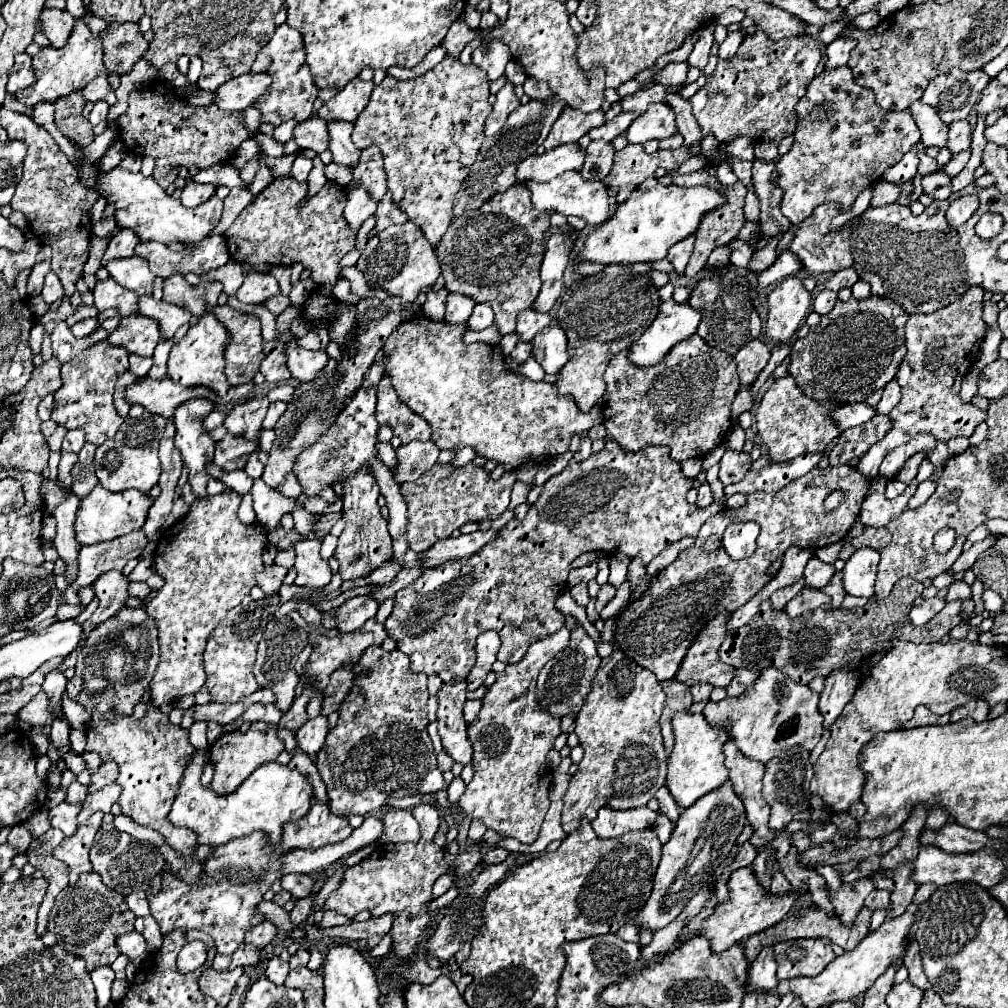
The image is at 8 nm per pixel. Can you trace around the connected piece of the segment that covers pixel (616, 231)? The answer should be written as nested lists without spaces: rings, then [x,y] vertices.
[[[656,184],[650,190],[634,190],[630,198],[618,206],[614,216],[602,224],[600,228],[592,230],[584,242],[584,258],[590,262],[654,262],[662,260],[668,248],[686,236],[694,234],[700,226],[704,214],[718,210],[726,204],[722,192],[712,190],[708,186],[662,186]]]

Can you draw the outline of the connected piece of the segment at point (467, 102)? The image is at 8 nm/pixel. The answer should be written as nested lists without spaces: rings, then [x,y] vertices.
[[[444,58],[436,68],[412,80],[394,80],[386,76],[372,92],[372,98],[364,112],[354,122],[352,142],[362,146],[378,146],[384,158],[384,172],[388,176],[388,190],[392,192],[394,204],[408,214],[416,226],[424,232],[430,246],[436,248],[444,230],[452,222],[454,196],[468,176],[474,164],[480,144],[484,142],[484,120],[488,118],[492,106],[488,102],[490,90],[484,70],[476,64],[460,64],[458,58]]]

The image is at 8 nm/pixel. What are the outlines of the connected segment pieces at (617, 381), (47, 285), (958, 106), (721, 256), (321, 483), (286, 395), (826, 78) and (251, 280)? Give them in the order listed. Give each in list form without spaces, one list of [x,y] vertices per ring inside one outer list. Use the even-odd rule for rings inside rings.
[[[698,334],[678,342],[658,364],[646,368],[632,366],[628,350],[614,354],[604,382],[606,434],[632,452],[650,444],[670,446],[676,462],[700,458],[726,440],[730,406],[740,388],[734,358],[708,346]]]
[[[48,272],[46,280],[44,280],[44,288],[42,288],[42,298],[46,304],[52,304],[56,300],[60,300],[64,296],[64,290],[62,290],[62,284],[60,280],[56,278],[54,272]]]
[[[954,68],[948,74],[936,76],[926,86],[920,100],[936,108],[944,124],[952,124],[954,120],[962,120],[970,114],[988,82],[990,76],[986,76],[982,70],[962,72]]]
[[[724,244],[724,246],[718,246],[718,248],[710,254],[708,266],[712,268],[712,264],[726,264],[728,260],[730,260],[730,248],[728,248],[728,244]]]
[[[380,352],[372,366],[368,368],[362,386],[356,390],[356,394],[346,402],[342,412],[338,414],[336,422],[320,436],[320,440],[306,448],[294,464],[294,474],[302,486],[302,494],[296,498],[296,504],[304,504],[306,498],[318,496],[326,486],[334,486],[336,480],[346,482],[348,476],[352,476],[360,468],[368,468],[370,474],[374,476],[376,484],[380,486],[380,494],[386,498],[386,508],[390,512],[388,516],[388,532],[394,540],[406,540],[406,526],[408,526],[408,516],[406,516],[406,502],[400,494],[400,486],[392,478],[392,470],[384,466],[382,460],[378,460],[376,454],[376,442],[378,442],[378,424],[374,418],[376,412],[376,388],[380,378],[384,376],[388,356]]]
[[[284,384],[284,386],[276,386],[276,388],[272,388],[270,392],[268,392],[268,400],[270,402],[276,402],[276,400],[284,400],[284,402],[288,402],[292,398],[292,388],[288,386],[288,384]]]
[[[848,66],[826,70],[810,82],[806,94],[796,104],[796,118],[798,122],[794,130],[794,144],[786,154],[778,156],[778,178],[774,180],[774,184],[784,190],[780,208],[792,224],[800,224],[804,218],[808,218],[808,214],[812,214],[818,204],[838,204],[840,212],[850,210],[860,192],[878,182],[888,168],[892,168],[914,144],[920,142],[920,130],[912,118],[912,112],[880,108],[872,90],[854,82]]]
[[[250,270],[244,274],[244,284],[236,292],[236,298],[246,304],[262,304],[272,296],[278,296],[280,288],[272,274]]]

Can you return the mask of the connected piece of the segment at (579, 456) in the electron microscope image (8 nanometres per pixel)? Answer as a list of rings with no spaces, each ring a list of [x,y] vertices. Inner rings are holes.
[[[582,436],[580,438],[580,446],[578,446],[578,450],[574,452],[574,462],[582,462],[582,460],[586,460],[590,454],[592,454],[592,450],[590,450],[590,444],[592,444],[592,440],[590,438],[586,438],[586,436]]]

